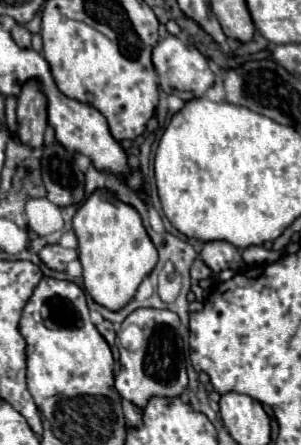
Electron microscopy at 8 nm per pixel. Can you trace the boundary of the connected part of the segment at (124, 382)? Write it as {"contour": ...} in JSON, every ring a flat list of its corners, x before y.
{"contour":[[137,308,123,320,121,328,129,324,137,324,143,330,147,344,137,352,129,352,119,346,121,370,115,376,117,392,139,408,143,408,151,396,181,396,187,388,187,372,183,358,183,340,179,332,179,316,167,308]]}

